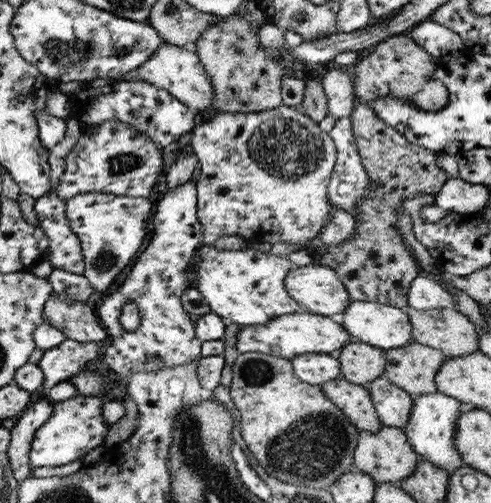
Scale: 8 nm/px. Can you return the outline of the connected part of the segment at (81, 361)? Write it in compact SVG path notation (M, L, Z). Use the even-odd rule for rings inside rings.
M65 339L59 346L44 351L38 365L45 380L42 392L67 381L71 376L86 370L87 362L99 354L97 343Z

